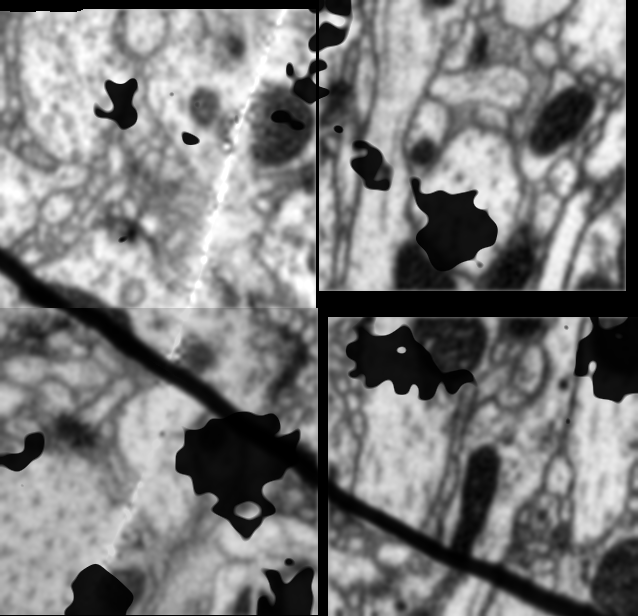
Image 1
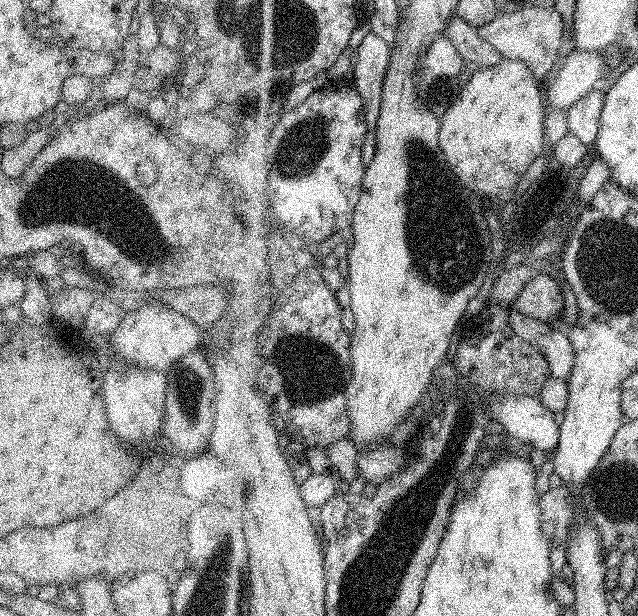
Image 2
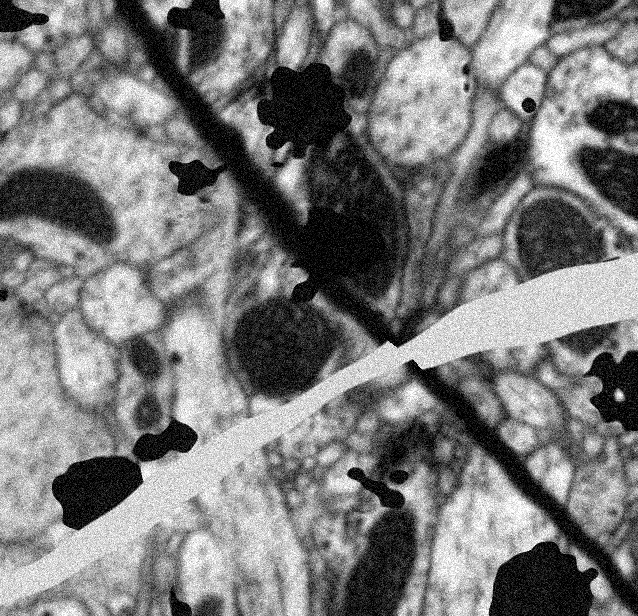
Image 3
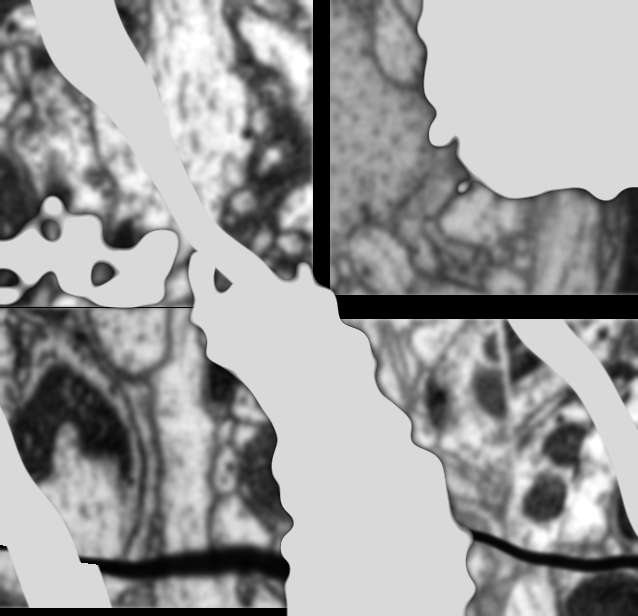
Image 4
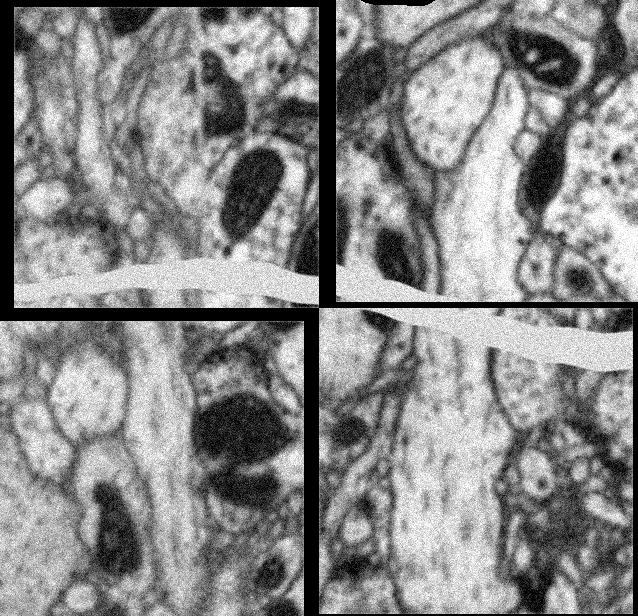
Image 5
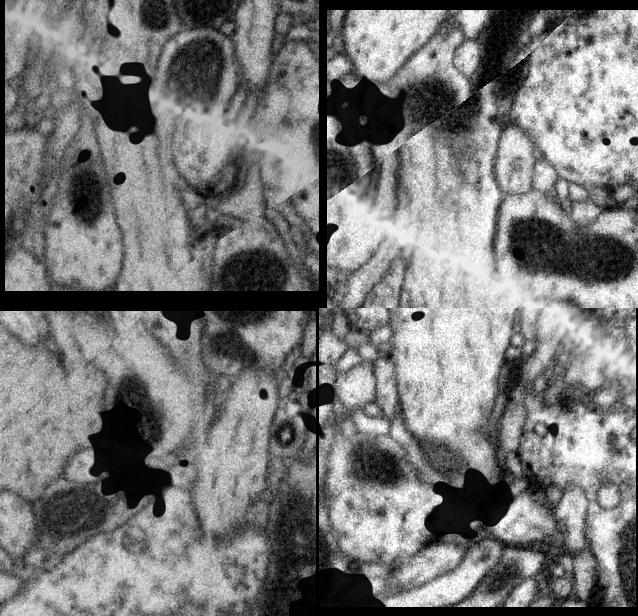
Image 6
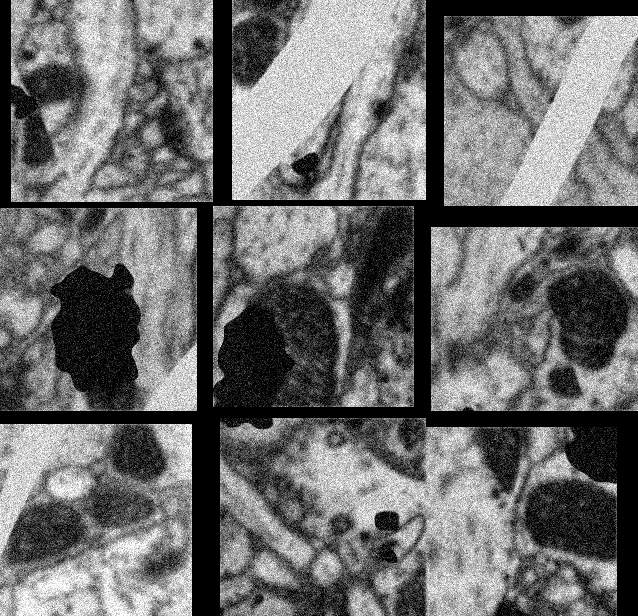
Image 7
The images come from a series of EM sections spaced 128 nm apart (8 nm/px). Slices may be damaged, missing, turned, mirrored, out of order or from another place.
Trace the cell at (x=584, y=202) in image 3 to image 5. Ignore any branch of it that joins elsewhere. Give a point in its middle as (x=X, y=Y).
(x=580, y=281)

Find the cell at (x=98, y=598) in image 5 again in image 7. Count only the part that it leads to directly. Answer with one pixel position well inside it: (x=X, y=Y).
(x=65, y=484)

